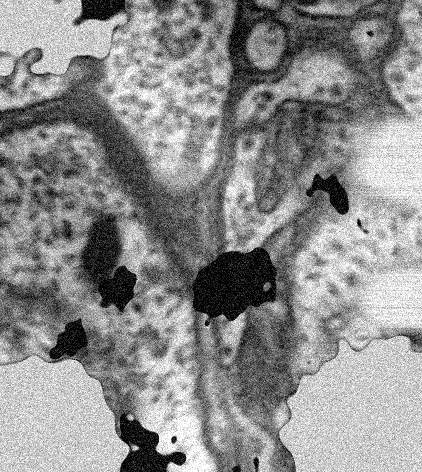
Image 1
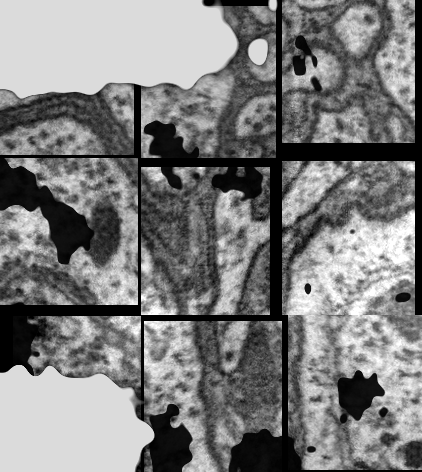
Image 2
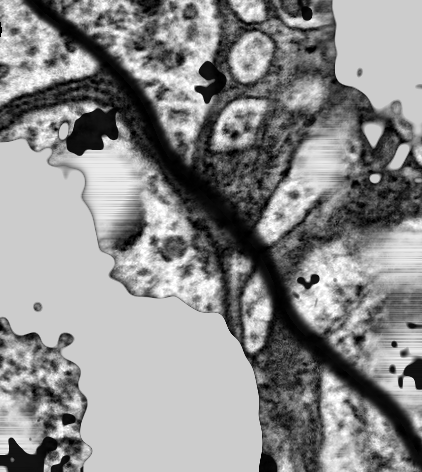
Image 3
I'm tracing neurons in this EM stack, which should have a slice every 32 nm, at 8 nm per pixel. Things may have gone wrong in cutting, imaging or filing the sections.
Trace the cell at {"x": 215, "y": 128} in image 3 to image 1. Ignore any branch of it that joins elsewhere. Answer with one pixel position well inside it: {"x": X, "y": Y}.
{"x": 317, "y": 75}

